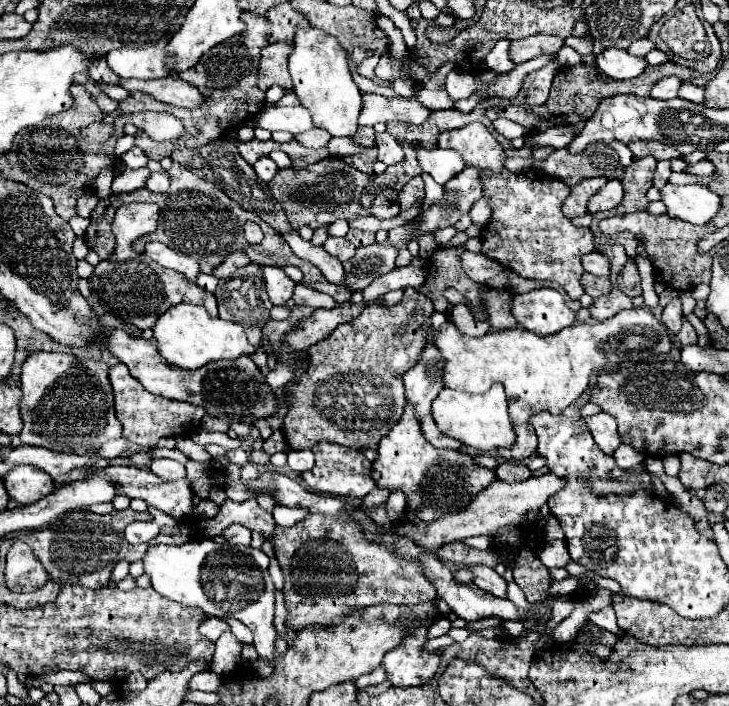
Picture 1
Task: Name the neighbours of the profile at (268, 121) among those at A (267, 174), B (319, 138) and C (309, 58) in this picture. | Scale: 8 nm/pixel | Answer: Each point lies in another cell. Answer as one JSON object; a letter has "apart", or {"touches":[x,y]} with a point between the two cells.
{"A":"apart","B":{"touches":[304,132]},"C":{"touches":[309,113]}}

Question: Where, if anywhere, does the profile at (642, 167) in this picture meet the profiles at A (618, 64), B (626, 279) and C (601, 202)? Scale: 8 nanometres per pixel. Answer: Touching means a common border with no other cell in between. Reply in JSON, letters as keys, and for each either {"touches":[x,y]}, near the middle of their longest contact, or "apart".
{"A":"apart","B":"apart","C":{"touches":[617,204]}}

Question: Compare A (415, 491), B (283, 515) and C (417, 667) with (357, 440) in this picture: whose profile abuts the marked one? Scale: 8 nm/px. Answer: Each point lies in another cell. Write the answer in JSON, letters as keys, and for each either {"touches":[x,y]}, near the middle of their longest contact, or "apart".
{"A":{"touches":[391,426]},"B":"apart","C":"apart"}

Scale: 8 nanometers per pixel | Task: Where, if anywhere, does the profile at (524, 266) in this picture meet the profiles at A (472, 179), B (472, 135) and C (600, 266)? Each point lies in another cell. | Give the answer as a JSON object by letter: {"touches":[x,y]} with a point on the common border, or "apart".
{"A":{"touches":[481,182]},"B":{"touches":[491,170]},"C":{"touches":[583,256]}}

